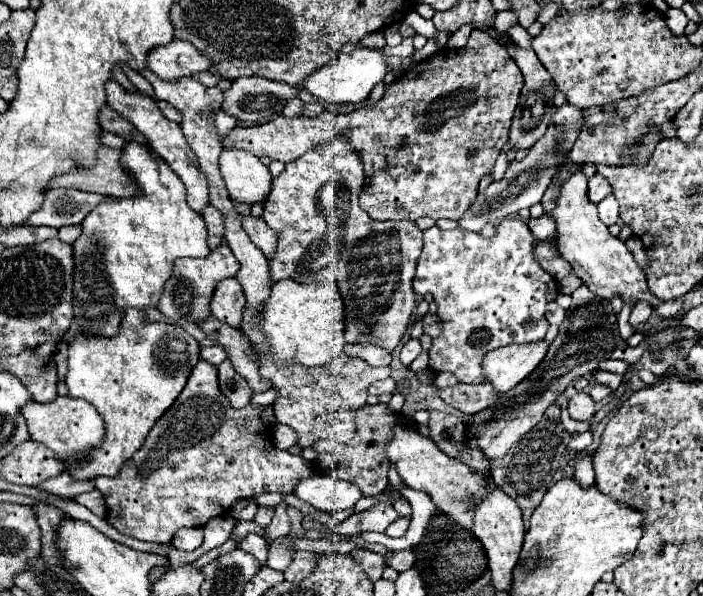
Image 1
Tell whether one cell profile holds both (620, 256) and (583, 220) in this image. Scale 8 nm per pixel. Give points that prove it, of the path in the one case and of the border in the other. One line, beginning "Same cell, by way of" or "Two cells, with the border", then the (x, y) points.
Same cell, by way of (605, 247)

